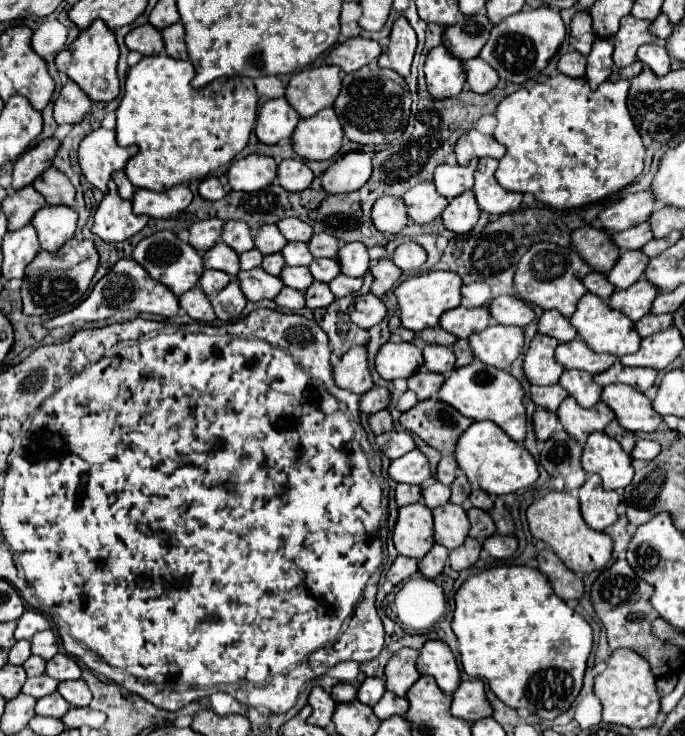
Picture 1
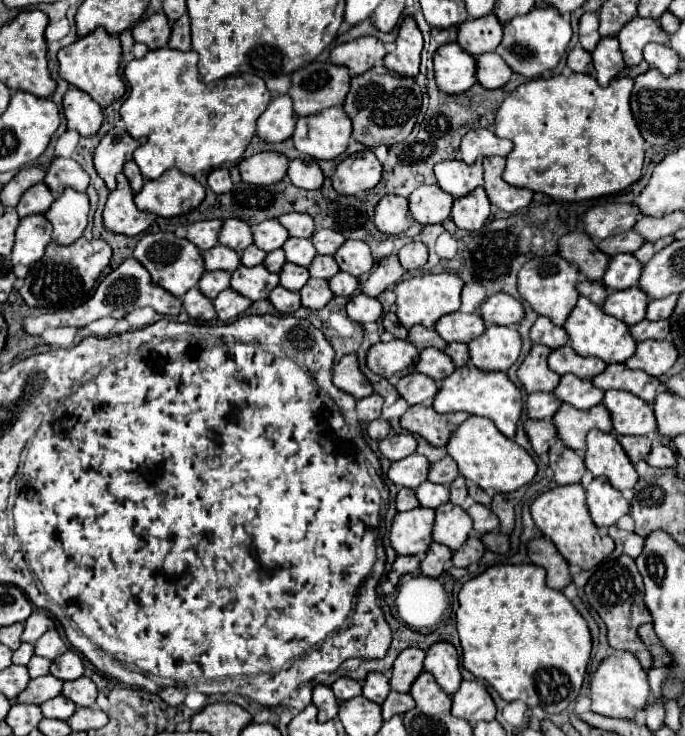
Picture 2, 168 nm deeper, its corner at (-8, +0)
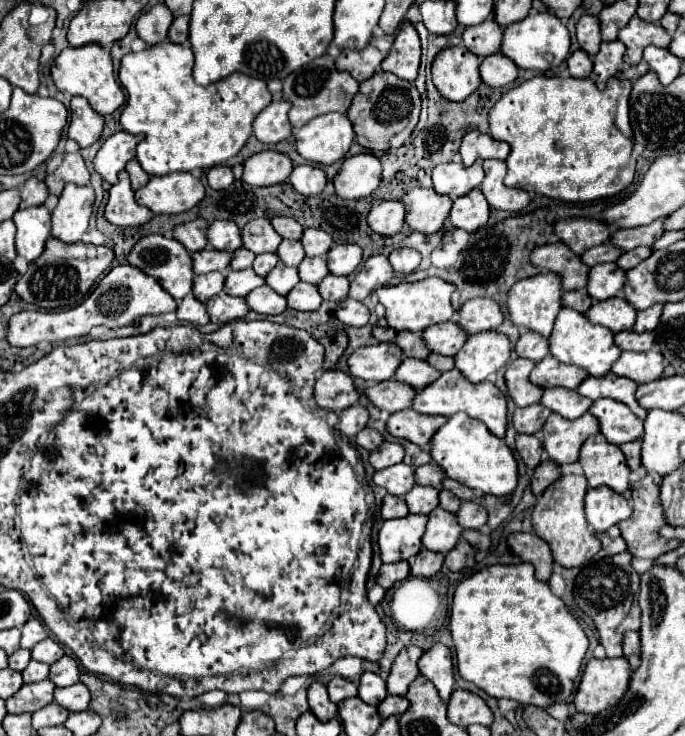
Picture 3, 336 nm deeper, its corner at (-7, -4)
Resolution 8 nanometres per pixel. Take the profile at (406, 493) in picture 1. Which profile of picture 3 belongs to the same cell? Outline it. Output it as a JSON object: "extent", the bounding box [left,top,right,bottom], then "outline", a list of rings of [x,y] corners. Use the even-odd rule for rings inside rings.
{"extent":[381,495,409,519],"outline":[[[385,495],[383,507],[381,507],[381,515],[383,515],[383,519],[399,519],[399,517],[409,515],[405,499],[403,497],[395,497],[395,495]]]}

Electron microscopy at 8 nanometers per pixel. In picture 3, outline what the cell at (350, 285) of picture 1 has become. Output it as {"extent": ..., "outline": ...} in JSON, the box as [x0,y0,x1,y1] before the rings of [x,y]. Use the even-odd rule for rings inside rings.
{"extent":[319,275,349,301],"outline":[[[327,275],[319,285],[319,293],[327,301],[343,301],[349,293],[349,279],[347,277],[337,277],[337,275]]]}

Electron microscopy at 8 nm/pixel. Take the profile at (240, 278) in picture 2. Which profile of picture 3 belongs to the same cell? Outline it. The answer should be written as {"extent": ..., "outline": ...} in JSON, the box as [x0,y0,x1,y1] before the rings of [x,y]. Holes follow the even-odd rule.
{"extent":[223,269,265,297],"outline":[[[253,269],[229,271],[223,291],[233,297],[247,297],[247,293],[251,293],[253,289],[257,289],[261,285],[265,285],[265,279],[261,279]]]}

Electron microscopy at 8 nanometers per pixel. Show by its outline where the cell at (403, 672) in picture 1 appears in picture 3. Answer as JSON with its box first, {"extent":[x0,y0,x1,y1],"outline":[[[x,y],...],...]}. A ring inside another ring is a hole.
{"extent":[387,647,423,695],"outline":[[[405,647],[393,667],[391,667],[391,673],[387,677],[387,691],[391,695],[405,695],[407,693],[407,687],[419,677],[419,667],[417,667],[417,661],[419,657],[423,655],[423,651],[419,647]]]}

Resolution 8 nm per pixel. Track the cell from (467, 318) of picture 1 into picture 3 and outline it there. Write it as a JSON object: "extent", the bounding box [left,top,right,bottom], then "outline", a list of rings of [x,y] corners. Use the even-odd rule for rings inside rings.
{"extent":[423,321,469,355],"outline":[[[453,321],[437,323],[423,331],[423,341],[439,355],[455,355],[465,345],[467,337],[469,335],[465,335],[463,329],[459,329],[459,325]]]}

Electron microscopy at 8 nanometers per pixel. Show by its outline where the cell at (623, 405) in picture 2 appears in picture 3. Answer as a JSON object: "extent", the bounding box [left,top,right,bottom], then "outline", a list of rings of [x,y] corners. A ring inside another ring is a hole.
{"extent":[589,399,643,445],"outline":[[[599,399],[591,405],[589,413],[599,419],[601,433],[609,443],[621,445],[643,437],[643,419],[633,417],[631,409],[619,401]]]}

